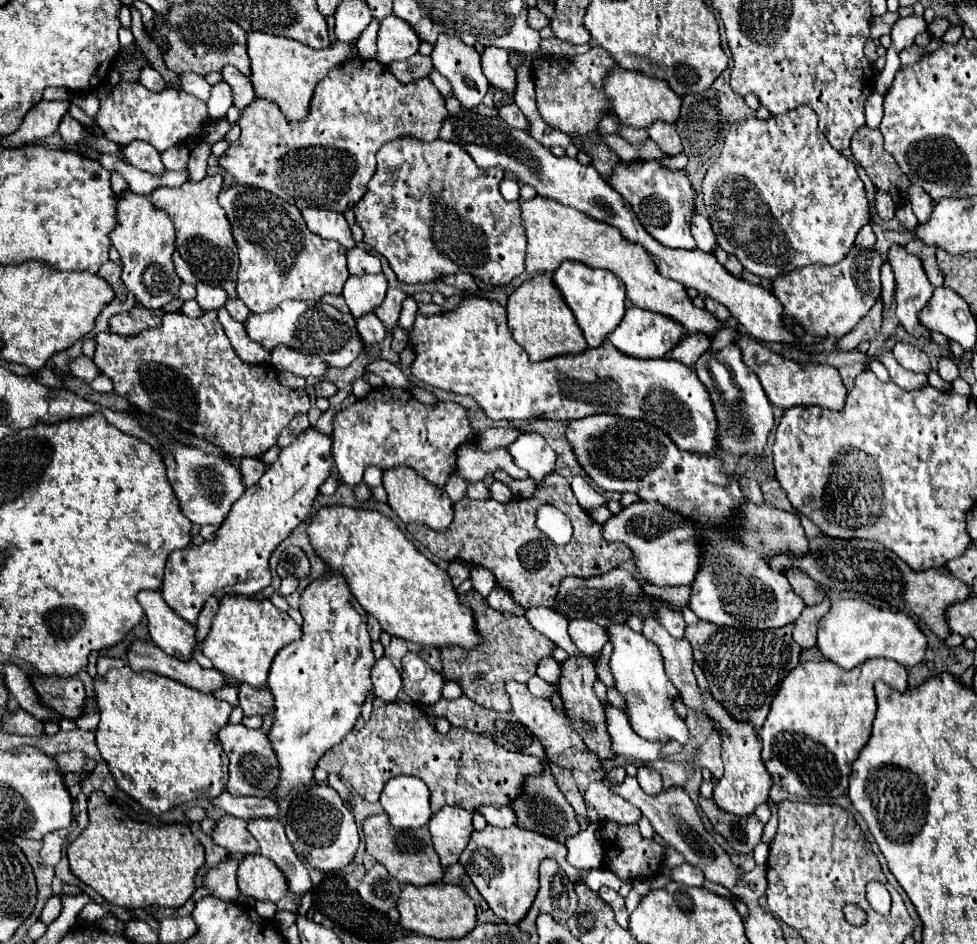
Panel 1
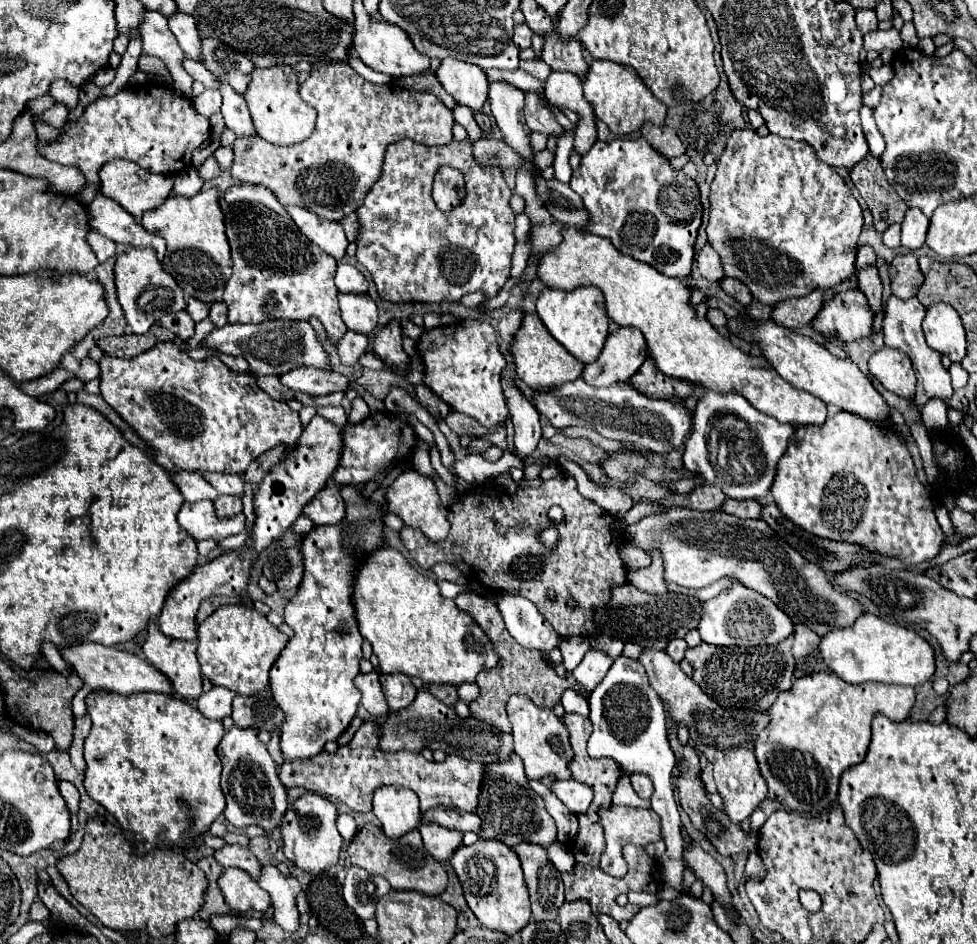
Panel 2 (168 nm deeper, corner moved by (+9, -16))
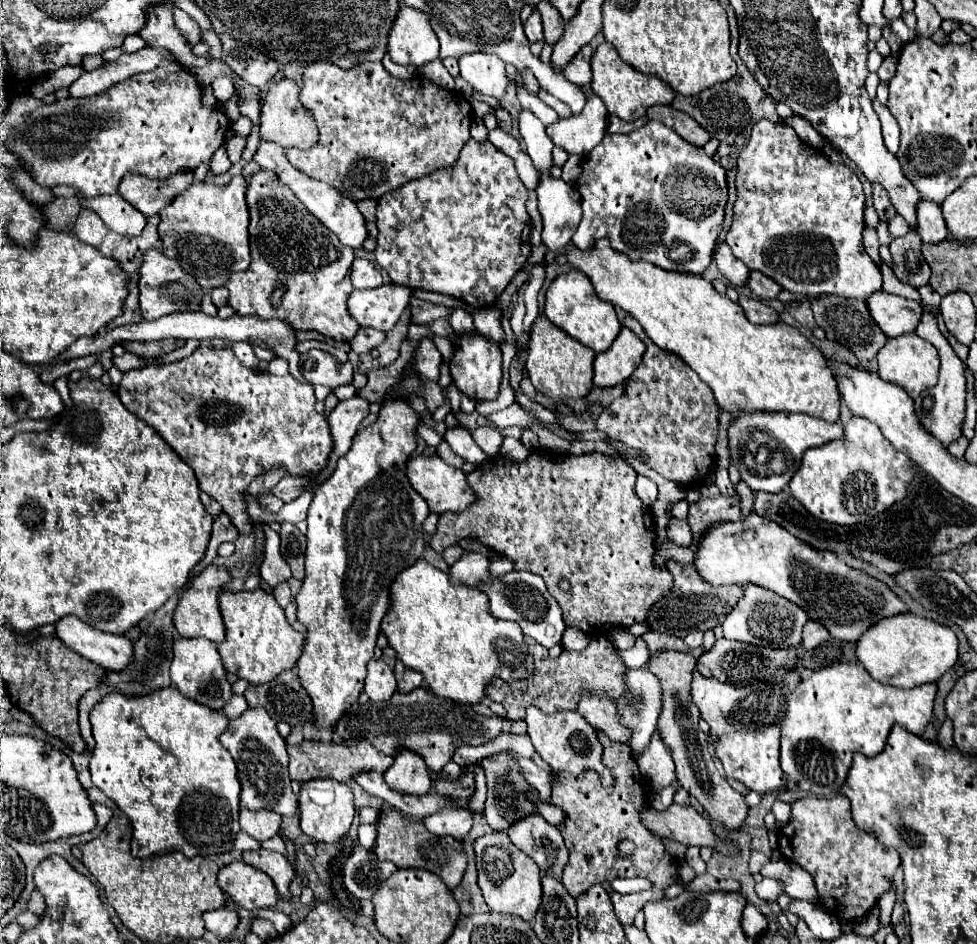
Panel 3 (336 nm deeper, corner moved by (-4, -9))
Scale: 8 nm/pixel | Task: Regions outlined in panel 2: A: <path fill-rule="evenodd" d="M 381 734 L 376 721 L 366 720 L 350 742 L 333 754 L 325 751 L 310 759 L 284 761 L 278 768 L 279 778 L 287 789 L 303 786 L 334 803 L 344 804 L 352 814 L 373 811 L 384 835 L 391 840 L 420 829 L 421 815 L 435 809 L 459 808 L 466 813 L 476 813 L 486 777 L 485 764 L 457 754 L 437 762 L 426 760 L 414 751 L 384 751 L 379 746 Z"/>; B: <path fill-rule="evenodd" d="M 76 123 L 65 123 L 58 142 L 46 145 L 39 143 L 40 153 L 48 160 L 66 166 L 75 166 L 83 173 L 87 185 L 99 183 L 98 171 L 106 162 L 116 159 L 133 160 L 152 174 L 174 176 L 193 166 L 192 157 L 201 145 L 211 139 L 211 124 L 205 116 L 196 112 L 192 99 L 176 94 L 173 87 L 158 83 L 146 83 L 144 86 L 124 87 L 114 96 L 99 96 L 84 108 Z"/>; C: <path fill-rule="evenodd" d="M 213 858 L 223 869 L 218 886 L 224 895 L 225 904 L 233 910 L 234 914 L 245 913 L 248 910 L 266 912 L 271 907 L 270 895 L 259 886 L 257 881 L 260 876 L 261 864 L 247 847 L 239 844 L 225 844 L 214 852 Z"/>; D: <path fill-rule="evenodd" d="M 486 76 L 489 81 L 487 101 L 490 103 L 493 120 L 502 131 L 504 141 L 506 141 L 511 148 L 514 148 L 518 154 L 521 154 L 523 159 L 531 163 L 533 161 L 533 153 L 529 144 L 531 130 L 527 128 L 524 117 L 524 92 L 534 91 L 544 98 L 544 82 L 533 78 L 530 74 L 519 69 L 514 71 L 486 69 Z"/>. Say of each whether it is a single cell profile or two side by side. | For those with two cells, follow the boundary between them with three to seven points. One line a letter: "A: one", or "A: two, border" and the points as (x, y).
A: two, border (373, 810), (373, 793), (381, 786), (394, 785), (411, 789), (415, 793), (421, 814)
B: one
C: two, border (223, 869), (231, 866), (240, 867), (256, 879)
D: two, border (489, 82), (504, 80), (517, 86), (523, 92)

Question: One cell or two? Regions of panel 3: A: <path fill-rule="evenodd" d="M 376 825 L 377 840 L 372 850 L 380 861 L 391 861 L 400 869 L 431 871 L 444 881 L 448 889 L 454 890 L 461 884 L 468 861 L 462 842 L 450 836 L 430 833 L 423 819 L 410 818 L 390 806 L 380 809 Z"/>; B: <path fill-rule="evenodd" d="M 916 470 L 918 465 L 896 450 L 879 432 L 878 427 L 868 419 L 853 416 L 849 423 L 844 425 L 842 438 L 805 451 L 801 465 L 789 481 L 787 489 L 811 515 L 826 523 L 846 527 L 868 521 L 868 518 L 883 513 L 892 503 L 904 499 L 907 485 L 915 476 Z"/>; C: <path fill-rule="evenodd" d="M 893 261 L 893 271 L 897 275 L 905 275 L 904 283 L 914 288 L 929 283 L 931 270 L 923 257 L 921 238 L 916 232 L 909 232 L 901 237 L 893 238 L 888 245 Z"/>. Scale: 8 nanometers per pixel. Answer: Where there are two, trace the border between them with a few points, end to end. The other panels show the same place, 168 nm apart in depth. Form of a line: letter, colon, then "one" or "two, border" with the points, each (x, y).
A: one
B: one
C: one

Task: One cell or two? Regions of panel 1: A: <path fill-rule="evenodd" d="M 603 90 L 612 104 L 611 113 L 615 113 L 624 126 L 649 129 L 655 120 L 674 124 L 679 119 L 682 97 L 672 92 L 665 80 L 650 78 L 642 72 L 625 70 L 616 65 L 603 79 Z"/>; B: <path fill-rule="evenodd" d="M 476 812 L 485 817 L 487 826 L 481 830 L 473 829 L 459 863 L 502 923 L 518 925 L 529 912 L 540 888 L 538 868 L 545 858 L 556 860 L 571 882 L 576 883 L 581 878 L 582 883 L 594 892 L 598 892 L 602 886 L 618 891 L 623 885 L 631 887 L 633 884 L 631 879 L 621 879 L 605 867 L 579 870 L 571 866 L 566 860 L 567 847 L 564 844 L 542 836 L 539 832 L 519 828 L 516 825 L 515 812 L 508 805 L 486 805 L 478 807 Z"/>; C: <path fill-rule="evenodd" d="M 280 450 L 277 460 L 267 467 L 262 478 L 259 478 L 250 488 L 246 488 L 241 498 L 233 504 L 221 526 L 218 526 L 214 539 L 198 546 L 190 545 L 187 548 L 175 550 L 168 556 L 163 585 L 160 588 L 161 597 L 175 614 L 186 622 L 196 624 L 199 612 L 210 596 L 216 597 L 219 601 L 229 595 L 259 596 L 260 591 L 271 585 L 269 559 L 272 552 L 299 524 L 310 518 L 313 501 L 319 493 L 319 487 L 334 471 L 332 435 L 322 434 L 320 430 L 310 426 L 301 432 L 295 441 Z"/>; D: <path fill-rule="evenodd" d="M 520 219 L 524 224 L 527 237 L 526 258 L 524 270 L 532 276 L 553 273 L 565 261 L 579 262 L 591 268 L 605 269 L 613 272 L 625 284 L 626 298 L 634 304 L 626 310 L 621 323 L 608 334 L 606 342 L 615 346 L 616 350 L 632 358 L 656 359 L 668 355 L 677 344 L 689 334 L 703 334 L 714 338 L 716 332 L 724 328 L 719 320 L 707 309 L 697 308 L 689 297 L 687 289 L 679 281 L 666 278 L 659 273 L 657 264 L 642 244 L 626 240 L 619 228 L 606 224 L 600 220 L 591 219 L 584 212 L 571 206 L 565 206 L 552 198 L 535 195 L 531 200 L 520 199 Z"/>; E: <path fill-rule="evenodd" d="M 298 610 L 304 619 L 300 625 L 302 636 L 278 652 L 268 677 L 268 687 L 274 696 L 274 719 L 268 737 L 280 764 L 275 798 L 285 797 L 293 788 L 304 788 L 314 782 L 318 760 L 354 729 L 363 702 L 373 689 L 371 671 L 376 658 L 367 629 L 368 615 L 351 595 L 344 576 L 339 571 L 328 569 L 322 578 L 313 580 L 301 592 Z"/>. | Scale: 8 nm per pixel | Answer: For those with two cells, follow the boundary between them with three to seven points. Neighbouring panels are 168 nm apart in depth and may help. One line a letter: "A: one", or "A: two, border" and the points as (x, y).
A: one
B: two, border (487, 824), (499, 827), (515, 825)
C: one
D: two, border (633, 305), (660, 313), (676, 321), (686, 334)
E: one

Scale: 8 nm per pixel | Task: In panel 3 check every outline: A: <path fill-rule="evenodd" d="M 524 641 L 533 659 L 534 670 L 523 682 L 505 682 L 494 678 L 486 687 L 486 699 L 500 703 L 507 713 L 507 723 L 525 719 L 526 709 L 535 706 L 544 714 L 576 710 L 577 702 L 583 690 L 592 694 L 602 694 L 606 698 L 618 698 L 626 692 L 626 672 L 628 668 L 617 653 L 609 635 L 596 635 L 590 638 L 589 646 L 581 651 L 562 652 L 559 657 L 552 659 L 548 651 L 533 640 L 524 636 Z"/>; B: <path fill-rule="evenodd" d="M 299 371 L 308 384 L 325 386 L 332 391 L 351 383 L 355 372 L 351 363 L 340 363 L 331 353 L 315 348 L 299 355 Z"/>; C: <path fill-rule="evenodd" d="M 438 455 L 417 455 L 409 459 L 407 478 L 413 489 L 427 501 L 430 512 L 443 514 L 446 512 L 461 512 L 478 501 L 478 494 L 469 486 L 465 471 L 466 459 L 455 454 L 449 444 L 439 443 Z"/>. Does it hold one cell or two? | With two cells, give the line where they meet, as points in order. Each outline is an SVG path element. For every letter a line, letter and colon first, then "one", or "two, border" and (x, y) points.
A: one
B: one
C: two, border (438, 455), (448, 464), (462, 468)

